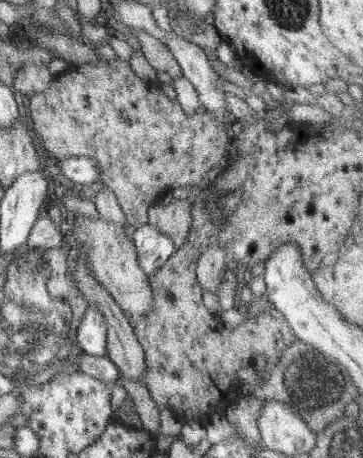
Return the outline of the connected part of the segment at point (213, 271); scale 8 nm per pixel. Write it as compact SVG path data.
M213 246L211 250L205 250L201 254L201 258L198 258L196 274L203 291L217 295L219 286L223 282L223 276L225 276L223 270L226 264L225 250L221 246Z

